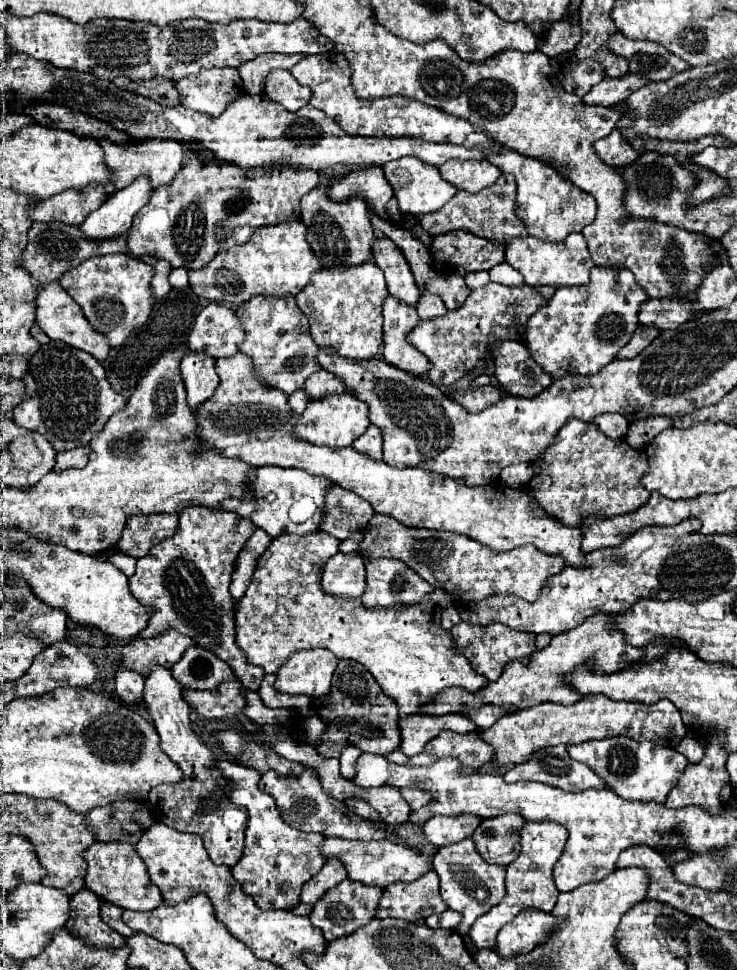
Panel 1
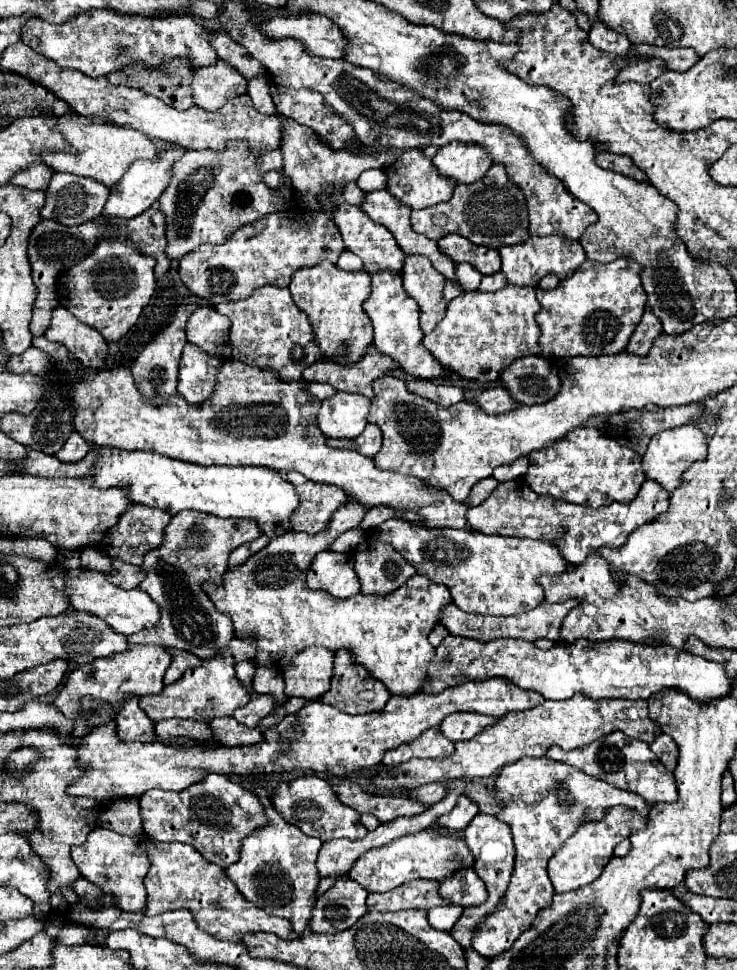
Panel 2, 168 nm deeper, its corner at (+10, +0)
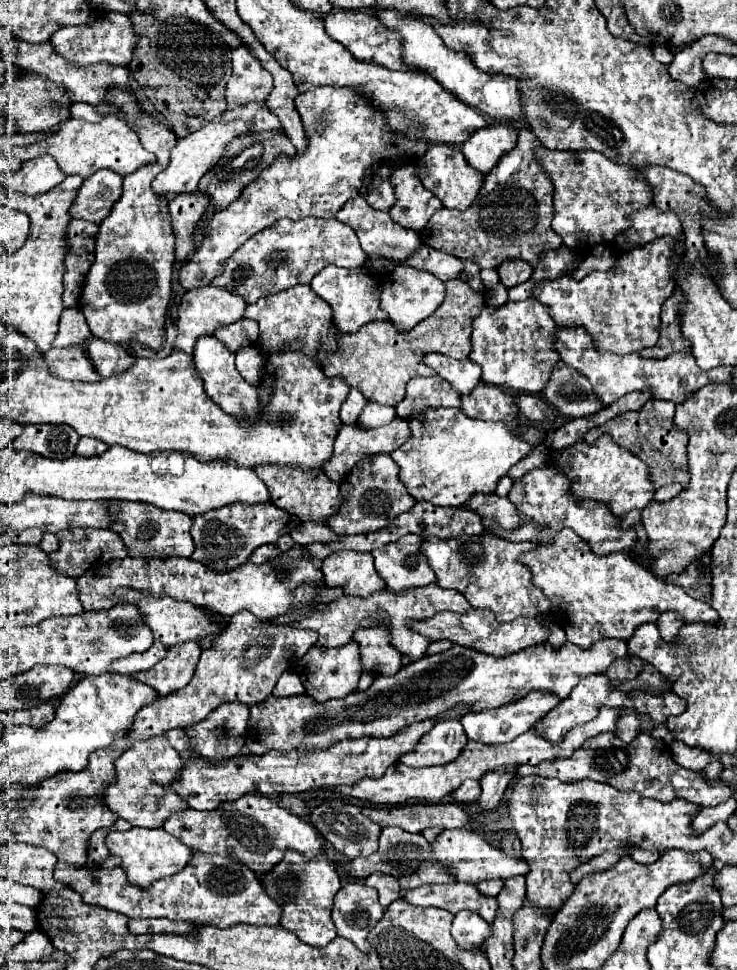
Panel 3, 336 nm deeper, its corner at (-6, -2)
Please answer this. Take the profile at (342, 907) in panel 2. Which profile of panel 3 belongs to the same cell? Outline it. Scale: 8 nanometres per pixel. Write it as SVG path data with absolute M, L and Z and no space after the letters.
M364 883L344 885L332 907L332 921L338 937L350 939L356 947L368 953L368 933L382 919L384 907L378 903L378 891Z

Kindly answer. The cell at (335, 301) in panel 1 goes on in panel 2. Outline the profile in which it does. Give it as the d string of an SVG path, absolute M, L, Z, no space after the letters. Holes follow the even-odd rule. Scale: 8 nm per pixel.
M320 261L318 265L300 269L292 275L288 289L296 307L308 315L314 331L314 343L318 345L322 359L334 359L340 365L352 365L360 361L360 357L372 345L372 323L362 309L362 303L370 295L370 283L370 273L342 271L328 261ZM342 351L346 353L340 355Z

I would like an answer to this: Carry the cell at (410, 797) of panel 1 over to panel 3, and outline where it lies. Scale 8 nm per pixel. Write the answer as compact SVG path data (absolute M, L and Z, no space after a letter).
M464 781L454 793L452 793L454 801L458 803L472 803L480 797L480 783L478 781Z

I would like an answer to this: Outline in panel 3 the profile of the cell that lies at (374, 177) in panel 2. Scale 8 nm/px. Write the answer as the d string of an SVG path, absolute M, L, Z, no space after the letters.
M414 163L394 169L390 181L396 189L396 205L389 211L392 221L420 233L430 217L442 207L442 201L424 189Z

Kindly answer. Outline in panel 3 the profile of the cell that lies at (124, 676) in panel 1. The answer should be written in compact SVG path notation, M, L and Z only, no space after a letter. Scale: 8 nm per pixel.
M150 737L148 741L136 741L134 747L130 747L122 757L116 759L116 777L118 781L106 789L106 805L110 811L118 813L122 819L126 819L132 827L162 827L164 821L172 815L178 813L180 809L188 809L188 803L178 797L178 793L172 793L168 785L172 785L174 777L180 777L184 761L176 749L170 747L166 737Z

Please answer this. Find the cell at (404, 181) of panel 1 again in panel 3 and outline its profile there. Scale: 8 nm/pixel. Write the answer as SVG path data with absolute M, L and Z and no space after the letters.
M432 145L420 159L418 159L418 171L422 185L432 191L448 209L464 211L472 205L476 199L476 193L480 191L484 183L484 175L468 165L468 161L462 155L462 149L458 145Z

